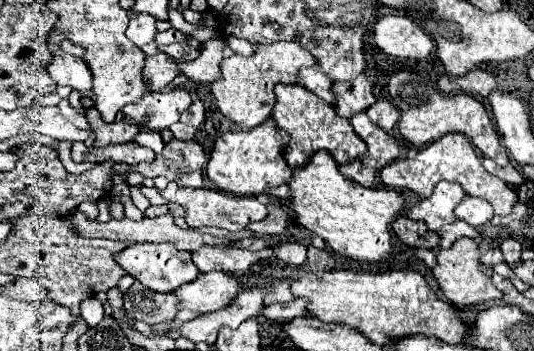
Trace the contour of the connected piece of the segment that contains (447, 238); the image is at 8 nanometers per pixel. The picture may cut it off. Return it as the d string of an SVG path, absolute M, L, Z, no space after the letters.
M458 220L458 222L454 222L454 224L450 224L450 226L442 226L442 230L438 230L438 234L440 234L440 248L448 248L450 244L454 244L458 238L462 238L462 236L472 236L472 238L480 238L480 232L478 232L478 228L474 228L474 226L470 226L468 222L464 222L464 220Z

